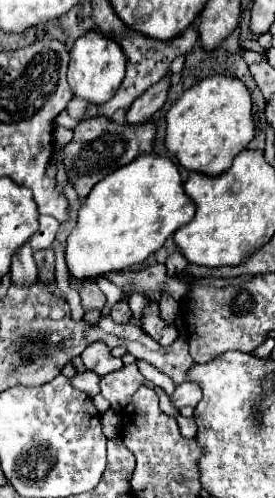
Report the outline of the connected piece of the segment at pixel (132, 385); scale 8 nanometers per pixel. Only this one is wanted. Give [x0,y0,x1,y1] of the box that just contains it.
[101,365,145,411]

